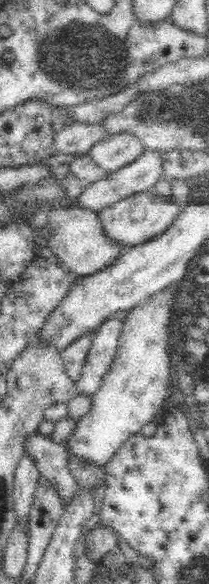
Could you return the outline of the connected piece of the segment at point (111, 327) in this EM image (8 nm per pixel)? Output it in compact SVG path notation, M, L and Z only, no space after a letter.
M108 318L99 326L99 335L93 337L80 377L73 380L77 394L90 396L96 393L102 375L112 363L122 332L123 323L117 318Z

